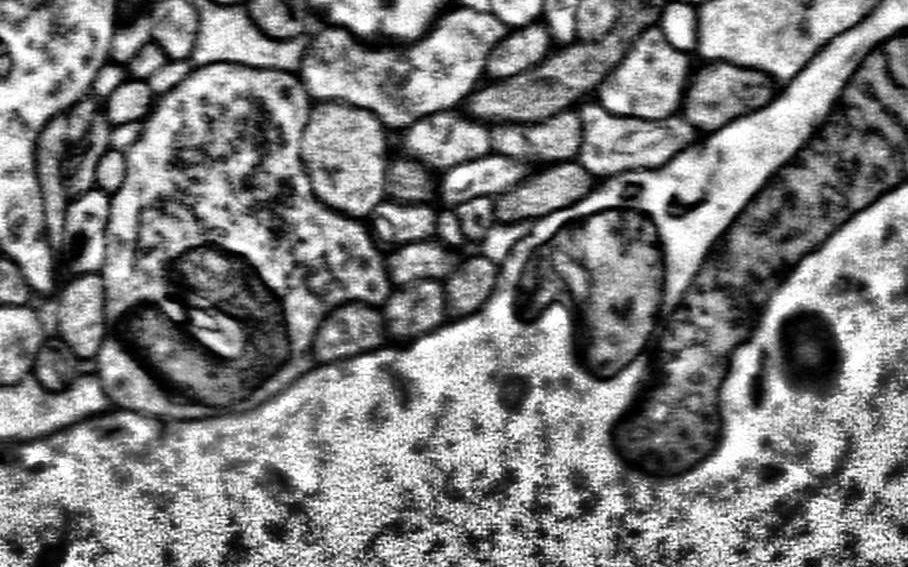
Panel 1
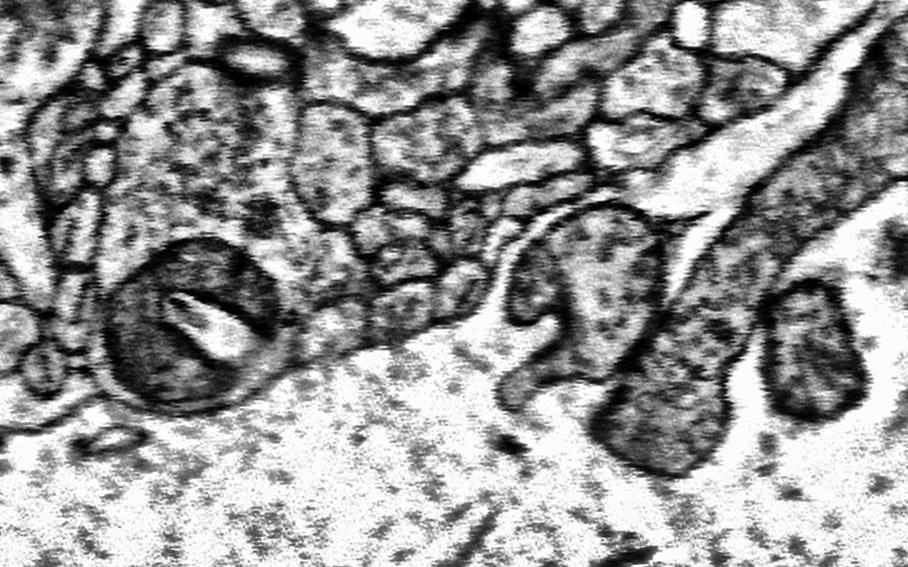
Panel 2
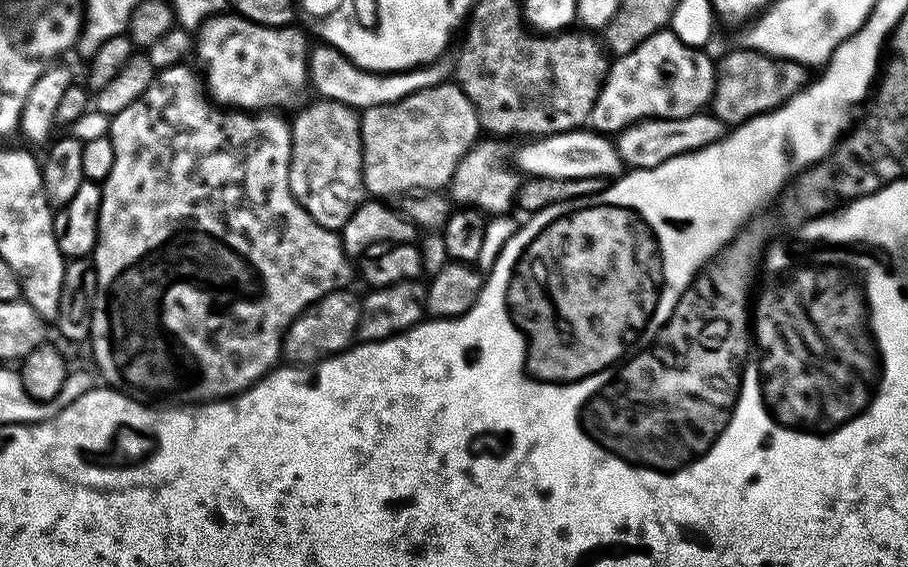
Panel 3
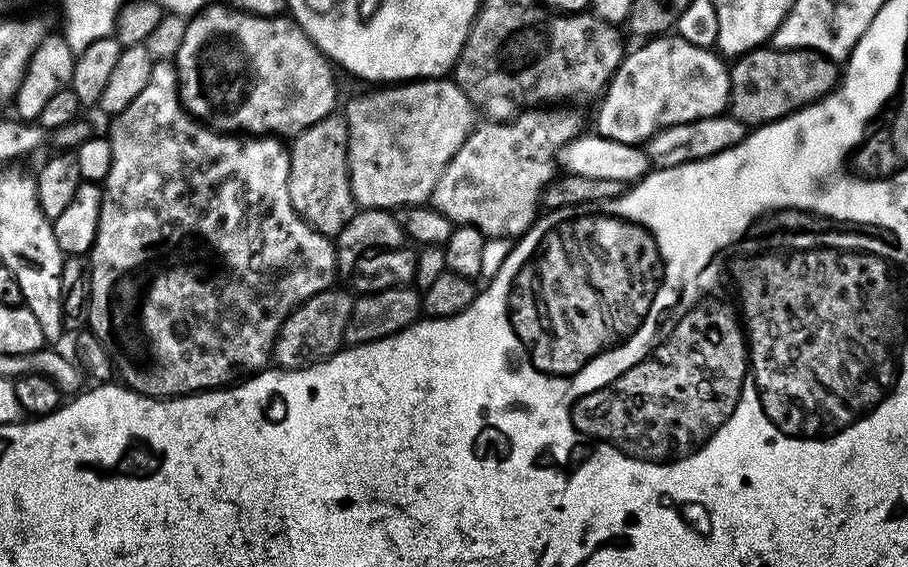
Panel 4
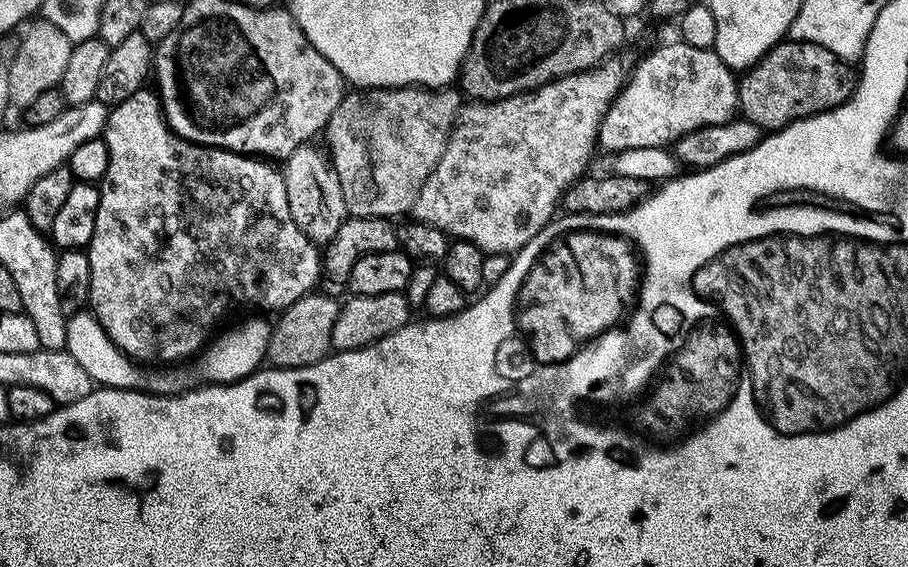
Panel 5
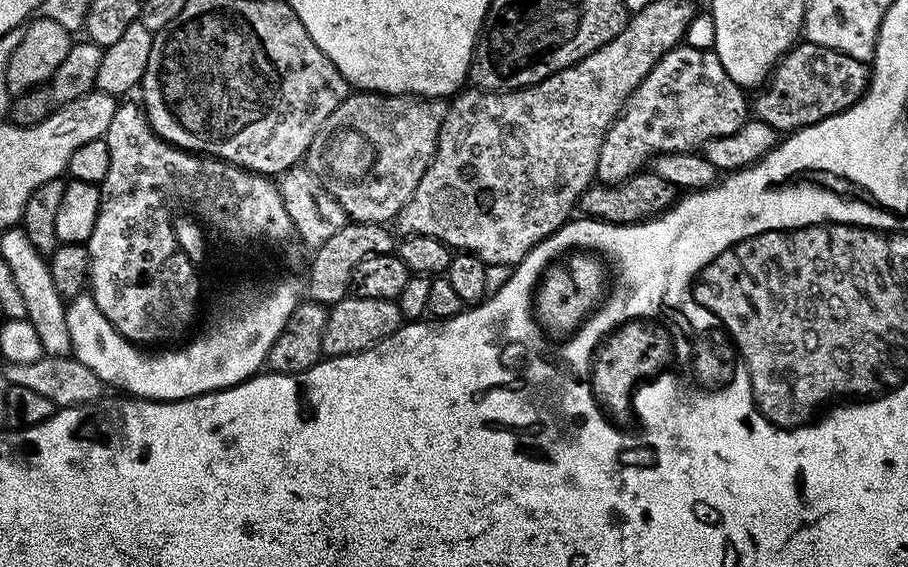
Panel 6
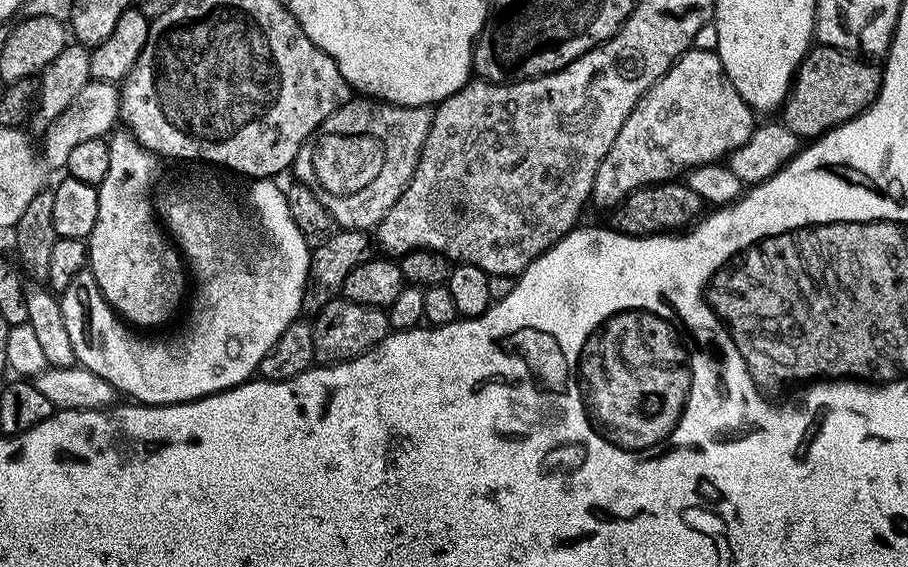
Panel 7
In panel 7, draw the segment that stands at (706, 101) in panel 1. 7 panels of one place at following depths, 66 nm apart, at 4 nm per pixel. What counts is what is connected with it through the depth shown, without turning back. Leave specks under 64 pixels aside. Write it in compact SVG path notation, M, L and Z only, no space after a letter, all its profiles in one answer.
M817 43L809 48L779 109L779 119L795 136L811 142L860 116L875 102L884 81L881 65L868 60L829 44Z

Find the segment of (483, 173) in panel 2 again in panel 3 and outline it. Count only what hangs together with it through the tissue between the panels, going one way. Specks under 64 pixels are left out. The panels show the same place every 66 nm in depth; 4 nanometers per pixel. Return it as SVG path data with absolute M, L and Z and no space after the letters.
M595 130L559 132L533 139L516 156L515 167L529 177L546 178L616 178L621 175L622 161L616 145L607 135Z

